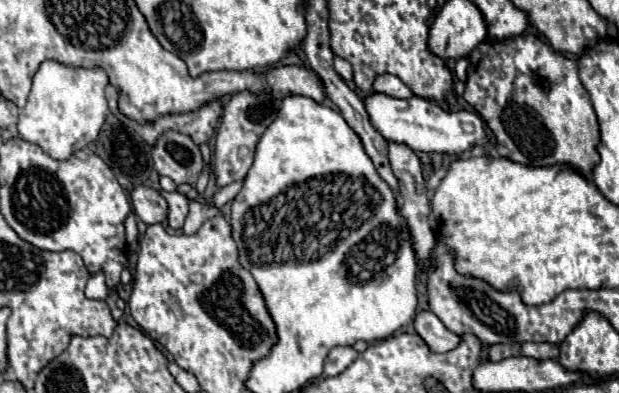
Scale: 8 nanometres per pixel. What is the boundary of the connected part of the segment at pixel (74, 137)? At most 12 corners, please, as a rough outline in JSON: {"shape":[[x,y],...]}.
{"shape":[[39,64],[19,136],[67,160],[109,114],[103,68]]}

